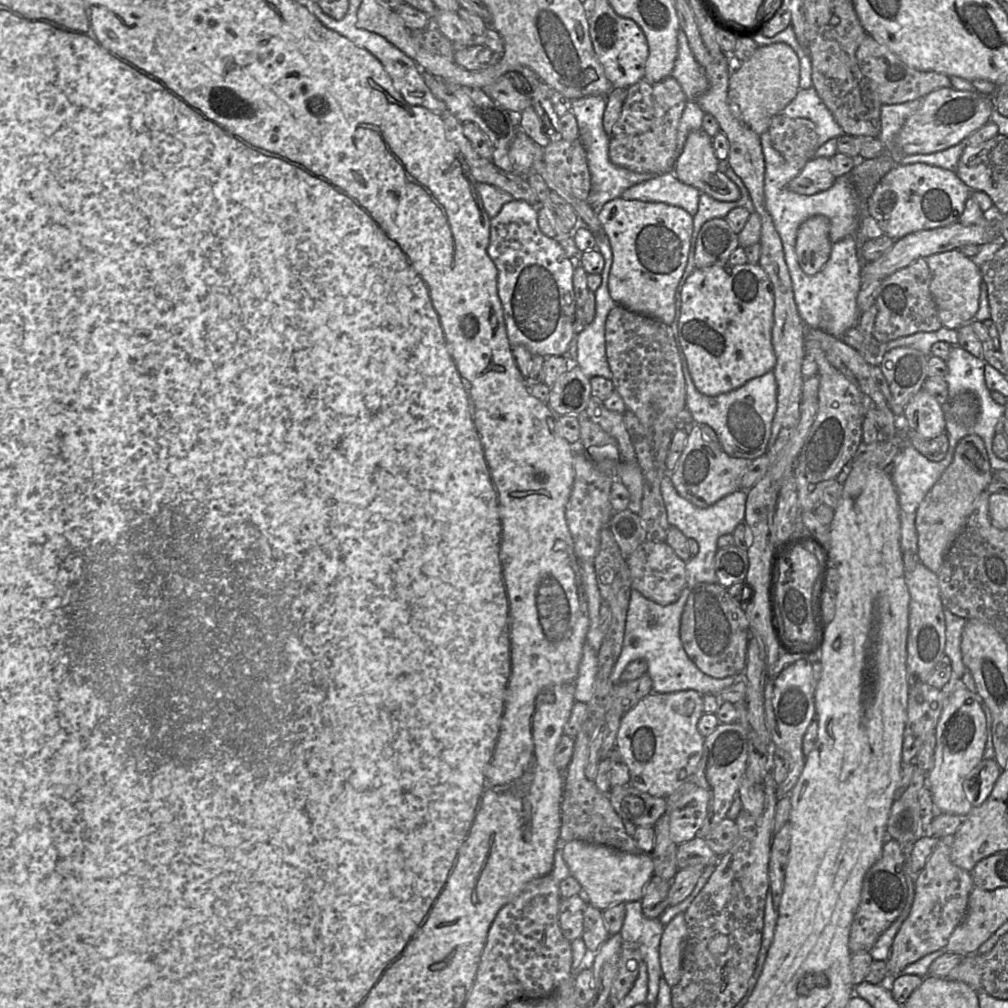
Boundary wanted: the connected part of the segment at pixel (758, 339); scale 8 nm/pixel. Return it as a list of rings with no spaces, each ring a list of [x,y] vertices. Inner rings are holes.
[[[731,263],[717,264],[708,268],[695,268],[691,275],[685,281],[681,290],[681,309],[678,321],[678,334],[681,347],[687,360],[688,369],[697,390],[707,396],[717,396],[730,392],[748,381],[762,376],[767,372],[773,371],[776,365],[776,355],[772,345],[772,328],[774,324],[774,305],[775,298],[773,294],[773,285],[766,272],[760,265],[752,265],[749,263],[743,265],[733,265]]]

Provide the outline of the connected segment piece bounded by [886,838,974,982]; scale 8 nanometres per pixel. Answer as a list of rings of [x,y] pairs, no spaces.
[[[938,838],[938,842],[919,871],[915,882],[915,896],[908,918],[899,928],[886,961],[888,982],[901,974],[909,964],[915,963],[924,956],[944,949],[955,928],[964,919],[973,881],[968,871],[956,866],[951,860],[949,838]]]

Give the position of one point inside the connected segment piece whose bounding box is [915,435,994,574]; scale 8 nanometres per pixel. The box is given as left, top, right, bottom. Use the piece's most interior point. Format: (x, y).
(943, 513)

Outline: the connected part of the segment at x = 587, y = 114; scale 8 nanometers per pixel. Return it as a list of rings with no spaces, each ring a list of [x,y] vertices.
[[[586,96],[571,101],[571,112],[577,120],[579,129],[578,140],[586,150],[588,166],[591,174],[591,190],[586,201],[598,214],[607,202],[620,198],[626,189],[641,182],[648,181],[656,175],[651,173],[633,172],[617,166],[610,161],[609,143],[611,137],[607,135],[603,127],[603,115],[606,108],[606,101],[603,96]]]

